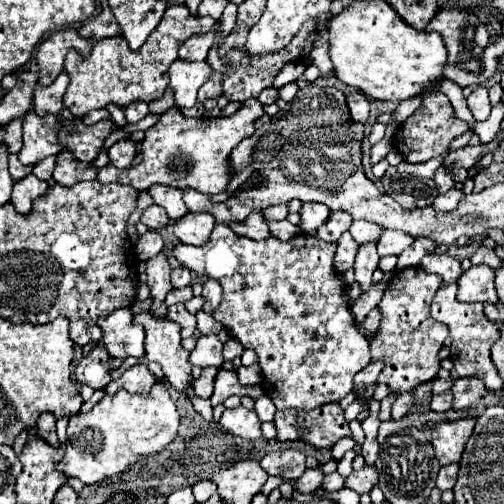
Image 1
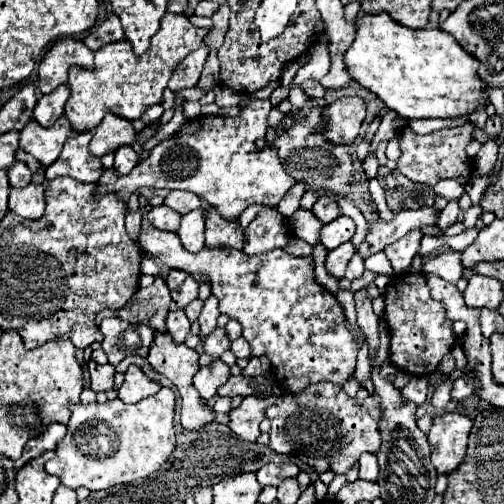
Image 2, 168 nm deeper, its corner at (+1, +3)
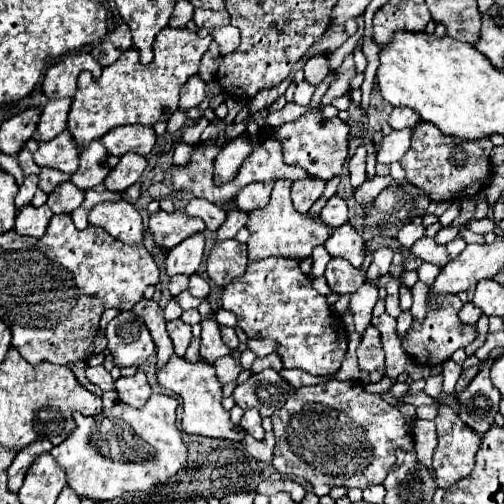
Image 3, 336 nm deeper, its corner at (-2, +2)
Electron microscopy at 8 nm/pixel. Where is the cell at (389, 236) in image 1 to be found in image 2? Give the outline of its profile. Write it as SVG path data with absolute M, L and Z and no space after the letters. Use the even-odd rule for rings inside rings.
M412 230L408 232L404 238L396 240L394 244L390 244L388 248L384 248L388 260L392 262L392 268L396 274L400 272L406 272L412 264L412 258L414 254L418 252L418 246L420 246L420 238L422 238L422 232L420 230Z

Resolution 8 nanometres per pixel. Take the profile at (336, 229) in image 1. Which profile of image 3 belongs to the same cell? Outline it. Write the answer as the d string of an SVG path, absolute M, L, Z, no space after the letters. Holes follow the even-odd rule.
M349 223L333 229L333 235L325 241L325 249L329 251L331 257L343 257L353 267L359 267L365 259L363 239Z

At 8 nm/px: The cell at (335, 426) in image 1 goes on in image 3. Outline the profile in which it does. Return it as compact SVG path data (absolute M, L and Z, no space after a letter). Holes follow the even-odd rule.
M331 379L315 387L299 387L287 403L271 415L277 439L273 467L311 483L317 497L333 487L359 487L383 483L397 457L395 451L413 451L413 433L405 429L403 413L381 395L367 393L359 381Z

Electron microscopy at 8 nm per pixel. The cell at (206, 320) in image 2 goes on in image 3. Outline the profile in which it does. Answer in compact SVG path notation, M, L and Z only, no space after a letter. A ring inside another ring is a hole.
M215 317L203 321L201 325L203 325L203 331L201 331L201 361L215 363L219 357L229 355L231 349L227 345L223 345Z

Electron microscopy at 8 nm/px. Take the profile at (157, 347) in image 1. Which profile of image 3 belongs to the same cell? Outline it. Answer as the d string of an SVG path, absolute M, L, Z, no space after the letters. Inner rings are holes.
M173 355L167 367L157 369L157 381L161 387L177 393L183 401L183 431L193 433L193 435L205 435L205 437L217 437L217 439L229 439L235 443L241 443L245 433L231 423L229 411L223 409L221 399L223 399L223 385L215 377L213 365L205 361L189 363L183 357Z

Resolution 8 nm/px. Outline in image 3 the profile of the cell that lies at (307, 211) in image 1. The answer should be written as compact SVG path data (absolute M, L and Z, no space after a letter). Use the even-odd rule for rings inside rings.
M333 195L327 205L323 207L321 211L321 219L331 225L331 227L339 227L339 225L345 225L347 223L347 205L341 197Z

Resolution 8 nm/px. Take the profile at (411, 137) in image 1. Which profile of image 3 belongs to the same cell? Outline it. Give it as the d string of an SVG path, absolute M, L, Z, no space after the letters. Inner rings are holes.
M421 121L417 127L413 127L411 147L399 159L399 163L407 173L407 183L423 189L431 201L455 201L455 197L459 197L463 191L467 191L467 197L473 197L477 191L487 187L493 173L489 161L491 149L493 143L489 139L463 141L459 137L443 135L435 125Z

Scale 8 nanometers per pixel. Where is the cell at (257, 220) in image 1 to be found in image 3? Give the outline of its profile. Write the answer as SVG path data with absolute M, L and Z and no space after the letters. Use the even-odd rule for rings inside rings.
M285 179L275 181L269 205L259 209L259 211L253 211L247 217L245 227L251 233L249 241L247 241L249 261L261 261L267 257L287 257L287 259L303 261L303 259L311 257L311 251L317 245L323 245L327 241L327 237L331 237L331 227L325 225L321 221L321 217L313 219L313 217L309 217L309 213L299 213L293 207L291 181L285 181Z

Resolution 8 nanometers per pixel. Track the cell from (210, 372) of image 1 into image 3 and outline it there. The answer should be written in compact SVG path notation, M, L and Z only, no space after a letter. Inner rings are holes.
M225 355L225 357L217 359L213 367L215 367L217 377L219 377L219 381L221 381L223 385L225 385L225 383L229 383L229 381L235 381L235 379L237 379L237 375L243 371L243 367L241 367L239 359L233 359L231 355Z

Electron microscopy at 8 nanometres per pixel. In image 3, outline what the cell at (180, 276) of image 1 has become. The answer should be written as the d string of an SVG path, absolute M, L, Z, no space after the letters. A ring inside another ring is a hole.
M175 275L175 277L171 277L169 293L175 297L175 295L179 295L181 291L185 291L187 285L189 285L189 277L187 277L187 275Z

